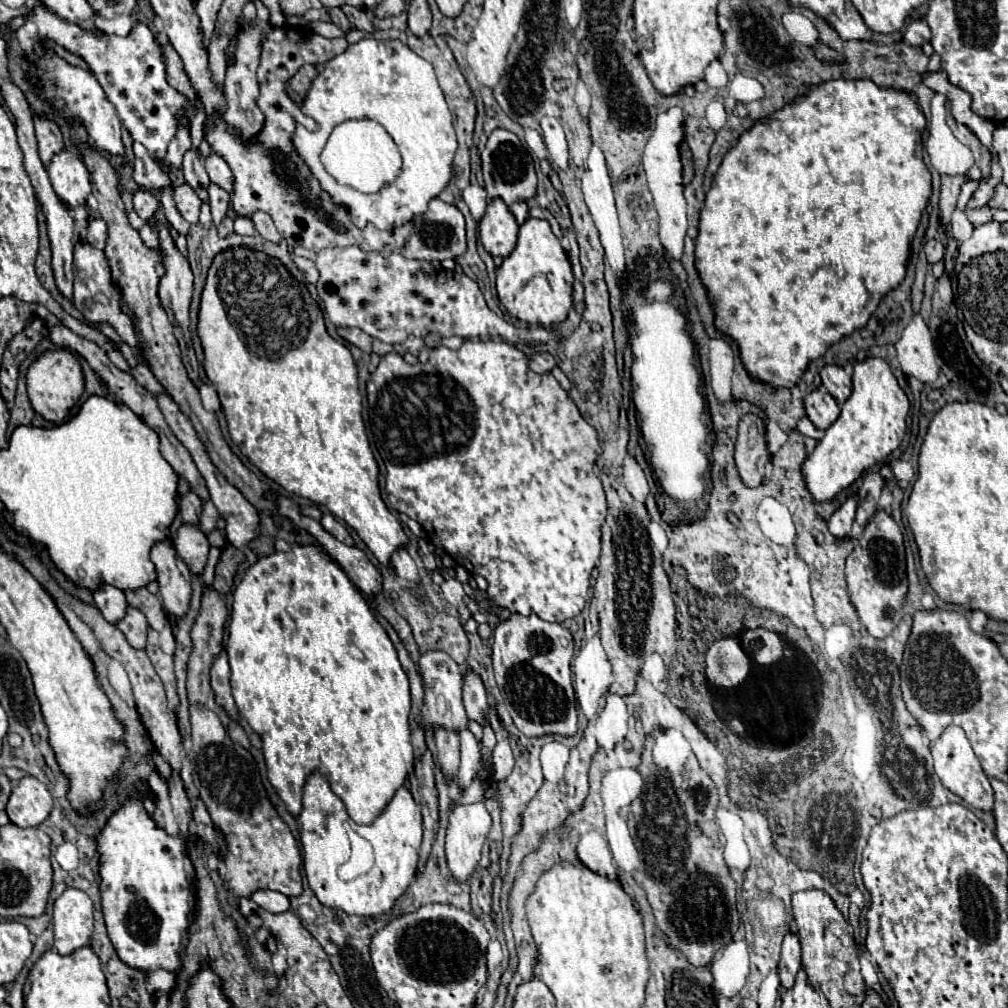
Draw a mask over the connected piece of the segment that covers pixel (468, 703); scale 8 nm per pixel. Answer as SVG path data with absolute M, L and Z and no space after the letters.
M467 671L463 677L463 703L465 703L467 717L483 727L487 723L489 703L487 703L485 685L475 671Z

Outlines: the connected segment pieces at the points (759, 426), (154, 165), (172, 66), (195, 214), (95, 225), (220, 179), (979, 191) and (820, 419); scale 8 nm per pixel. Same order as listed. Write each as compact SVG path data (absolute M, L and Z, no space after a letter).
M745 415L739 423L739 437L735 443L735 465L741 481L747 487L759 487L769 459L763 421L757 415Z
M133 145L135 151L135 165L133 165L133 179L141 189L147 191L161 191L171 187L171 179L169 175L159 167L159 163L155 159L149 157L147 149L143 149L143 145Z
M171 43L165 45L165 63L167 63L167 77L171 85L175 85L175 89L179 89L179 93L183 93L185 97L193 99L195 93L191 93L191 81L187 81L183 63L179 61L179 55L175 53L175 49L171 49Z
M187 183L177 187L173 191L173 199L175 199L175 205L181 213L181 217L187 221L187 223L197 223L199 221L199 209L201 209L201 201L199 197L195 197L195 193L191 193L191 189L187 189Z
M95 217L89 221L89 229L87 229L87 237L85 237L95 249L105 249L105 241L107 241L107 225L101 217Z
M209 155L209 157L203 159L203 163L205 163L205 169L209 173L211 183L215 183L217 187L231 193L231 189L233 189L233 173L231 173L229 165L219 155Z
M987 177L987 179L983 179L983 181L979 183L979 187L975 189L975 193L971 195L971 199L969 199L967 207L971 207L971 209L985 207L985 205L989 203L989 199L993 197L993 193L995 193L995 187L997 187L997 181L995 181L993 177Z
M823 387L811 391L803 399L803 405L805 405L807 417L813 421L817 429L827 429L839 417L837 401Z

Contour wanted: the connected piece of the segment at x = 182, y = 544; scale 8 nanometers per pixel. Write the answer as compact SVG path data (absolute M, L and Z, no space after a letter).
M183 525L177 537L173 539L173 545L179 557L187 563L189 571L193 575L201 575L207 563L207 555L209 555L209 543L207 543L207 537L201 533L201 529Z

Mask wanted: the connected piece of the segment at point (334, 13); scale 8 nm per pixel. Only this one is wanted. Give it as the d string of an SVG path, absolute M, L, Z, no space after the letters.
M335 7L335 9L331 9L331 11L329 11L329 15L331 15L331 21L333 21L333 23L335 23L337 27L341 27L341 29L343 29L345 33L353 29L353 25L349 23L349 19L345 17L345 13L343 13L343 11L339 9L339 7Z

